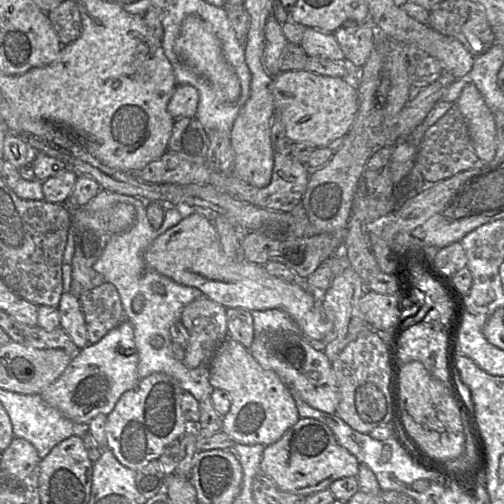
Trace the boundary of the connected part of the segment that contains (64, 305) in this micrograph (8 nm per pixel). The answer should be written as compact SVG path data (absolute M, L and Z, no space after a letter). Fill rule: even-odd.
M71 293L61 295L58 311L60 326L71 338L75 346L81 350L88 344L85 319L79 299Z

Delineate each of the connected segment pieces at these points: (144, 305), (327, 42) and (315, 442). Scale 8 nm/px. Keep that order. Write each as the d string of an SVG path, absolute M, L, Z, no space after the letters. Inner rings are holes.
M103 189L91 198L84 208L98 211L108 208L118 202L124 202L134 206L136 219L134 224L126 231L112 236L107 242L101 255L93 265L93 269L104 277L104 281L115 286L119 294L123 308L124 318L132 325L134 330L134 342L138 353L138 376L144 378L155 372L162 372L177 380L181 388L191 393L199 402L210 397L213 387L209 382L208 367L200 365L197 368L188 368L182 361L174 358L171 350L171 326L181 320L183 308L193 300L202 296L199 289L175 282L171 278L160 274L150 268L144 260L144 252L153 240L169 228L179 223L186 212L180 212L175 207L167 207L164 212L164 220L159 228L154 228L146 216L146 201L125 194L109 192ZM155 284L164 287L164 293L160 295L154 292Z
M306 28L299 44L308 57L321 57L337 62L346 62L333 33Z
M300 418L277 442L265 447L260 472L271 478L281 490L306 497L328 489L330 484L337 479L357 477L359 465L358 459L338 443L326 424L314 418Z

